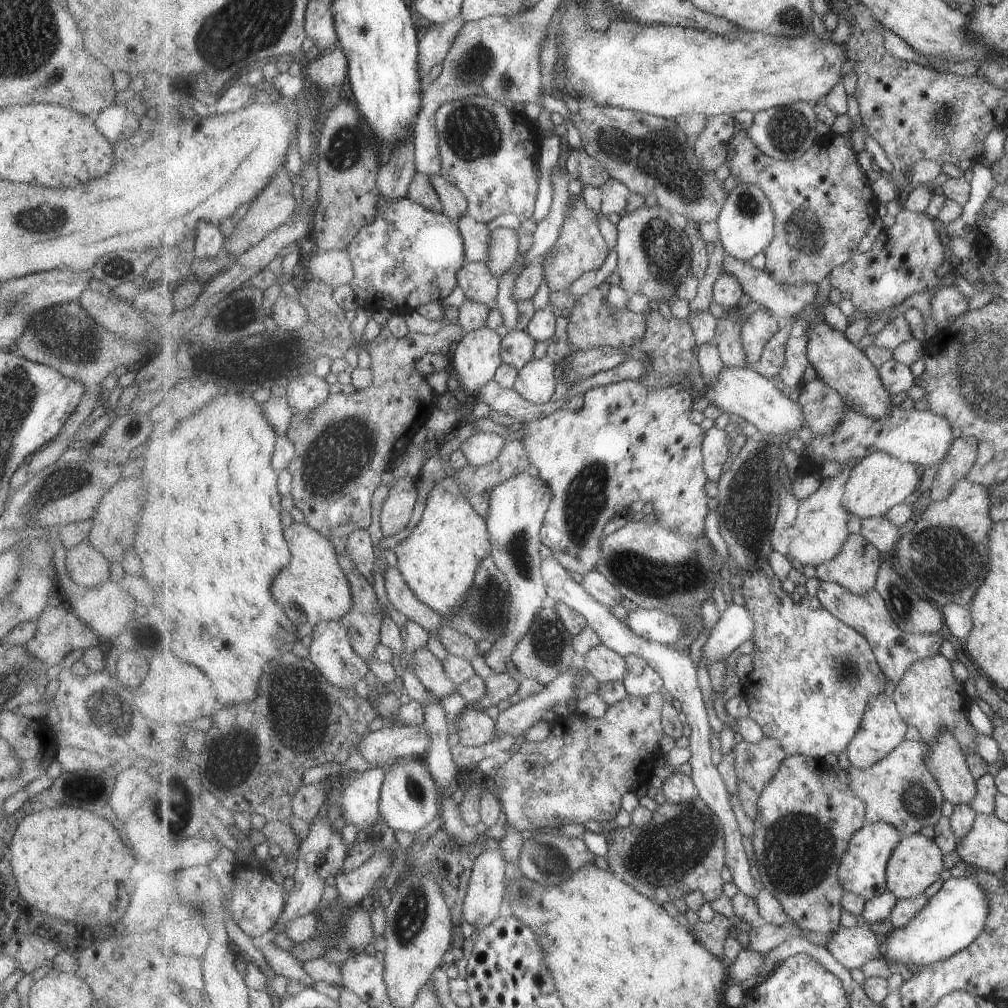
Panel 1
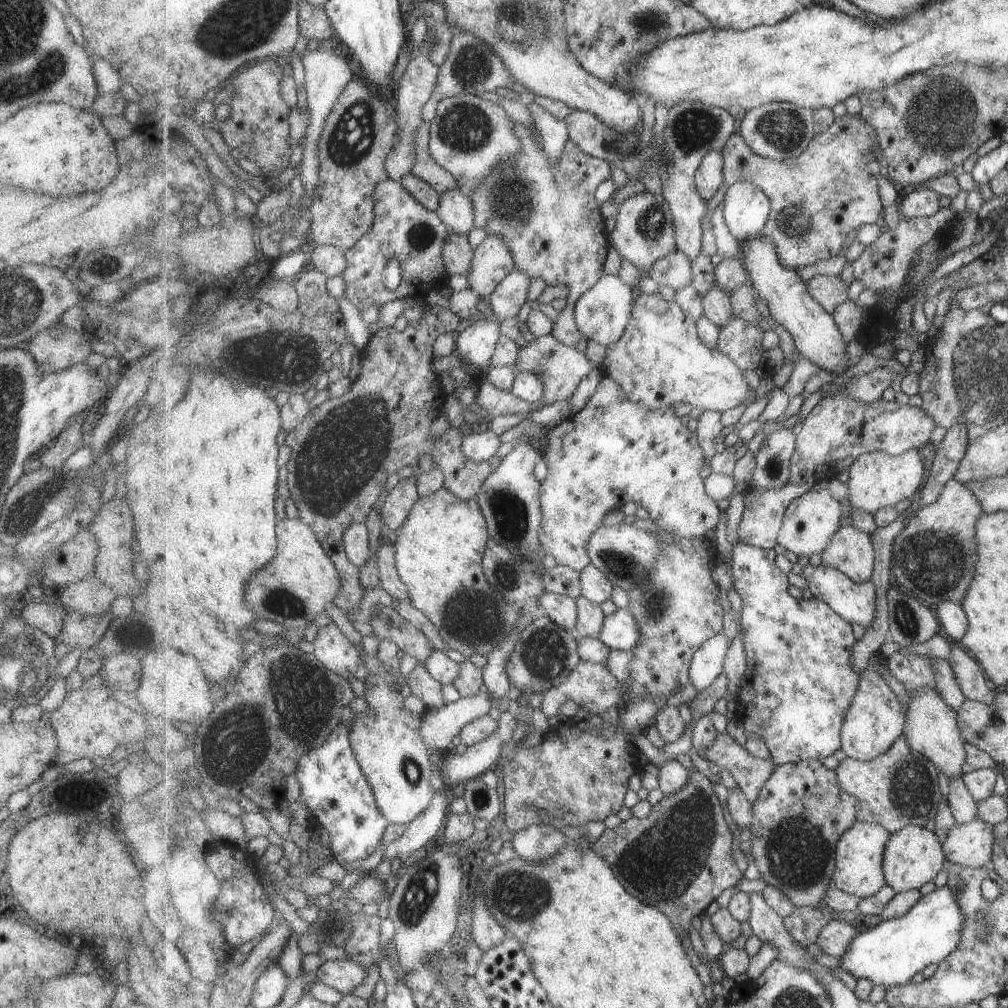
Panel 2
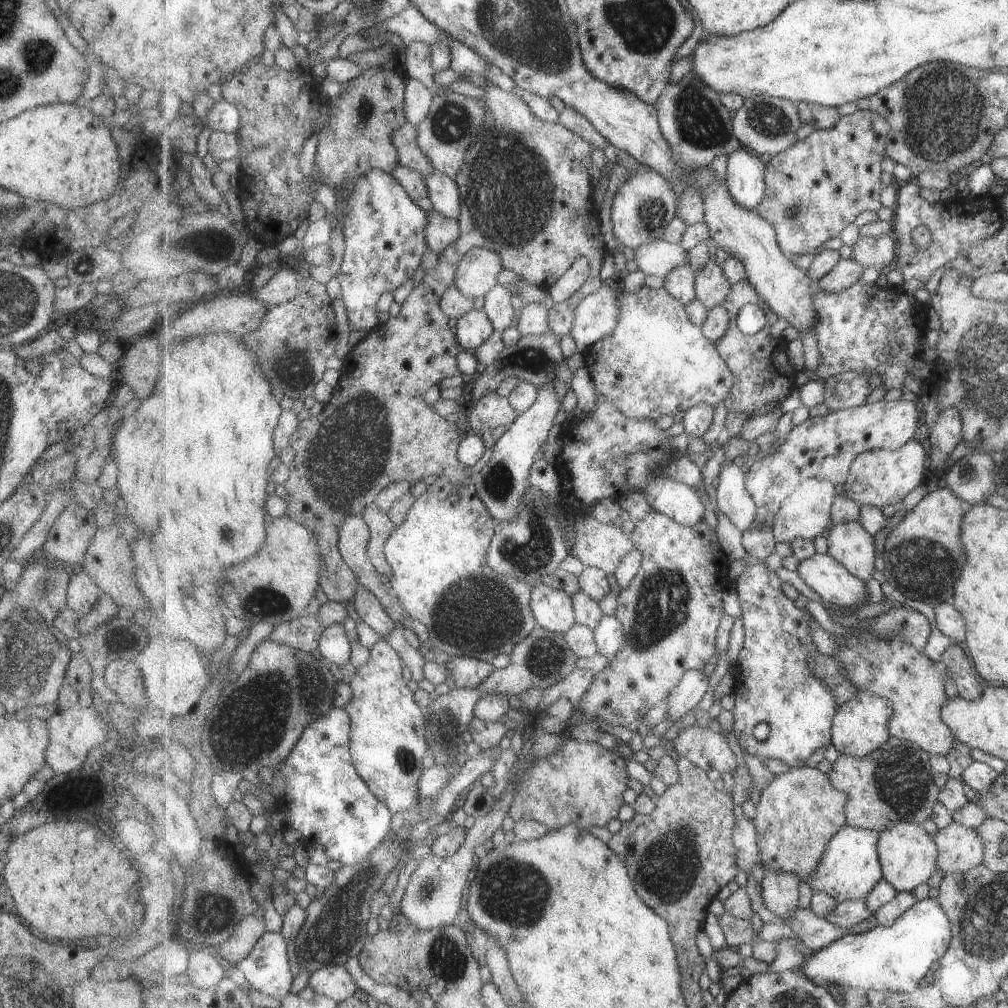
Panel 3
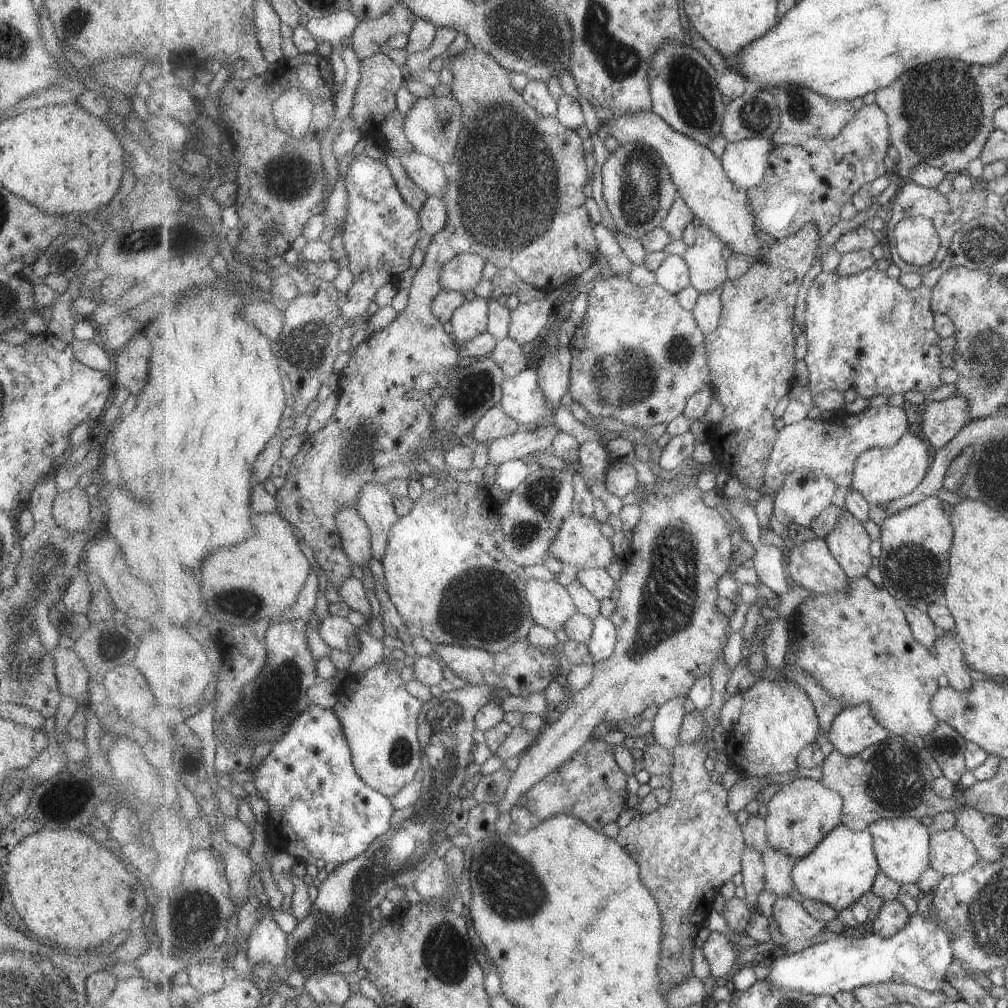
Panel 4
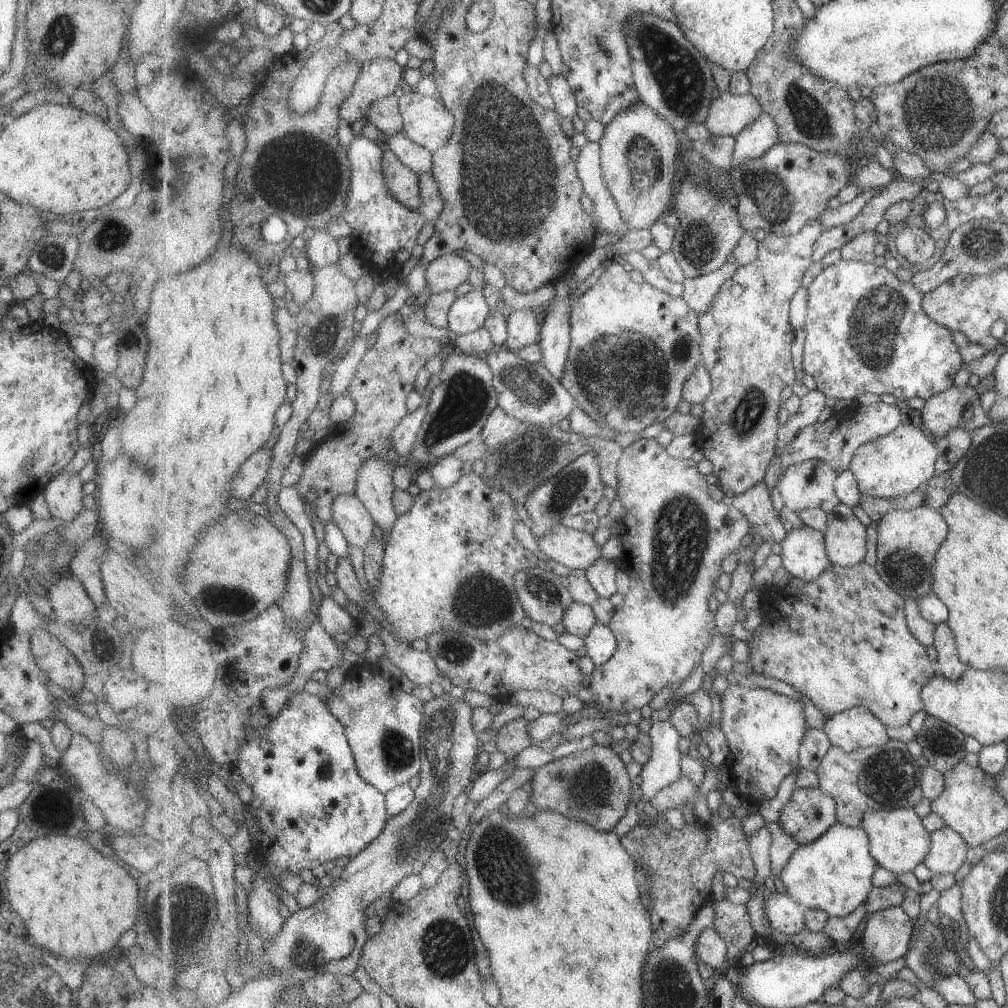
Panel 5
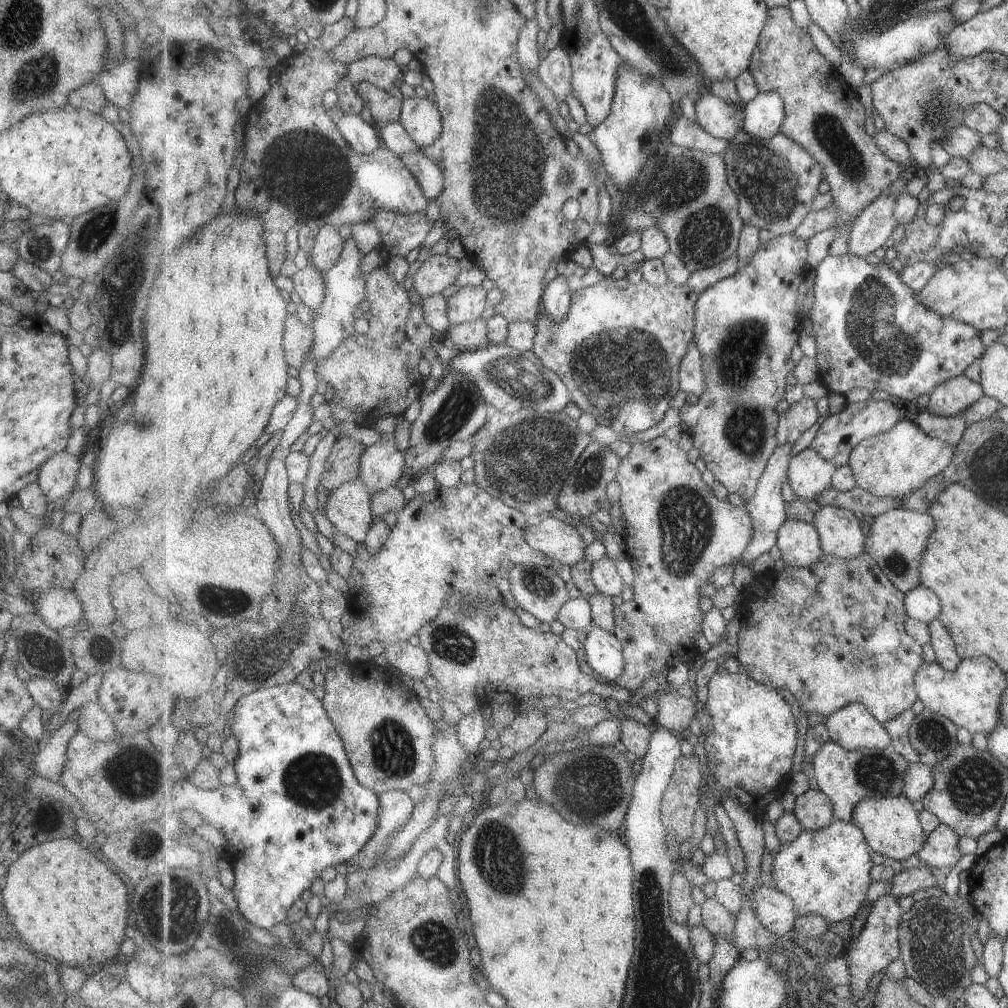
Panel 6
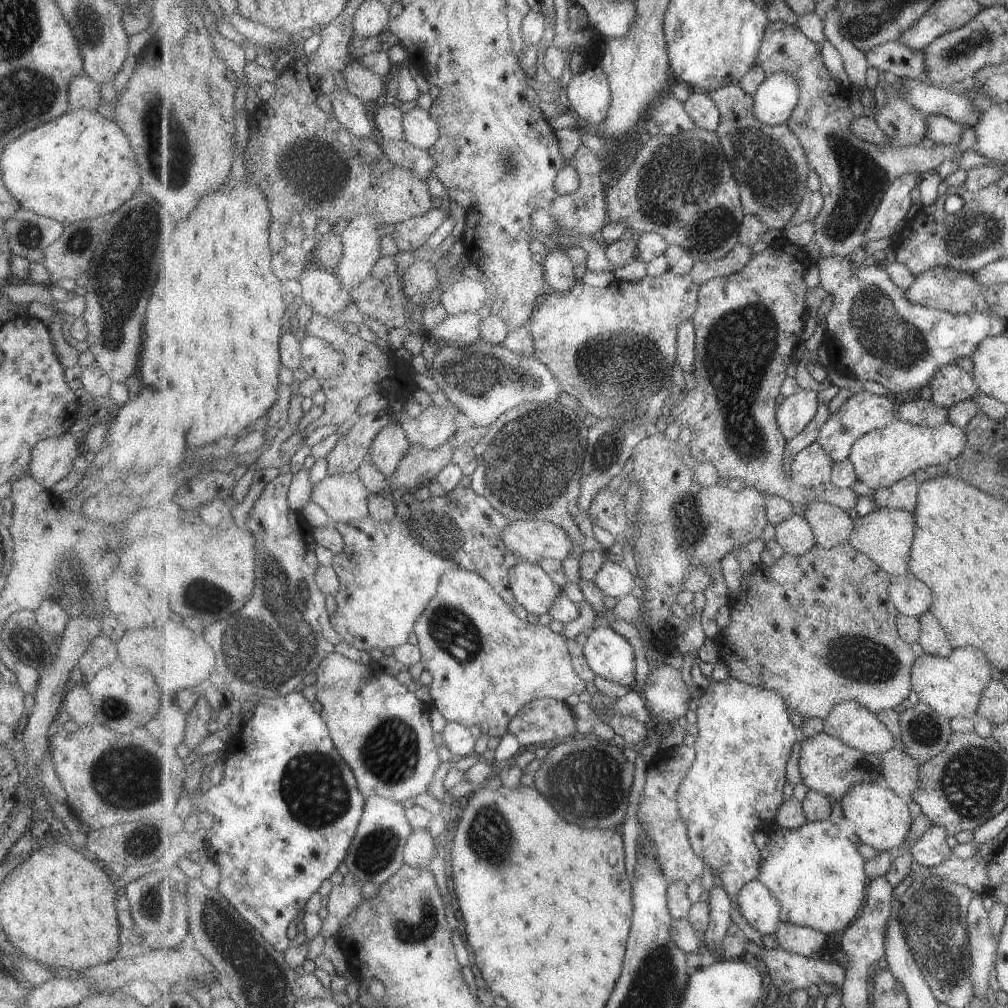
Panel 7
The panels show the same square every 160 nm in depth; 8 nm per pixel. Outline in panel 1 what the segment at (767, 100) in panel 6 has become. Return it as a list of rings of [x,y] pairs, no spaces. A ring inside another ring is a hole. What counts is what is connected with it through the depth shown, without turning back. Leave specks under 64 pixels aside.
[[[739,182],[726,198],[717,220],[721,242],[731,256],[747,261],[766,252],[776,235],[776,214],[766,192],[757,185]]]

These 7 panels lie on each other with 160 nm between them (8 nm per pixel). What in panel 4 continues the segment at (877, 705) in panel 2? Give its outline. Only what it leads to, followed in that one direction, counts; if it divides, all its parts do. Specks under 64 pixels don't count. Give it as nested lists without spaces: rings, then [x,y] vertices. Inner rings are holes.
[[[868,702],[844,708],[827,732],[833,748],[848,757],[885,742],[890,736],[891,733],[876,719]]]

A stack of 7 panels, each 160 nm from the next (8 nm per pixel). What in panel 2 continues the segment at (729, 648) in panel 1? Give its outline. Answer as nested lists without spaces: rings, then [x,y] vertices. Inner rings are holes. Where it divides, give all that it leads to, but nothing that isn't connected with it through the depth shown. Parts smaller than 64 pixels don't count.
[[[721,631],[713,639],[704,642],[694,654],[690,668],[690,684],[697,692],[711,686],[723,672],[730,642],[728,636]]]

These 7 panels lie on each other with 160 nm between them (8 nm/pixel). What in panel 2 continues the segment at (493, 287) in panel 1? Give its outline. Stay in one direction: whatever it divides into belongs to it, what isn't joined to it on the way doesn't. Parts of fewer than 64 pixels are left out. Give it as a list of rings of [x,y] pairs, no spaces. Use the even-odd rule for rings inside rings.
[[[451,232],[451,237],[444,244],[444,263],[449,276],[453,274],[470,273],[475,249],[469,244],[469,238],[463,233]]]

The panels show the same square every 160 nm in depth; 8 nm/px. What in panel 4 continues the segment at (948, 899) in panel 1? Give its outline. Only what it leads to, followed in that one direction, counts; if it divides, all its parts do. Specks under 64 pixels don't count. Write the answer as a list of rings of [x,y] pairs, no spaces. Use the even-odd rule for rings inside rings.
[[[915,913],[910,918],[910,921],[905,928],[902,928],[899,933],[894,934],[891,938],[883,938],[880,934],[873,932],[872,934],[867,935],[863,938],[851,938],[839,934],[835,938],[823,941],[822,943],[813,943],[810,945],[802,946],[802,949],[796,953],[787,953],[786,955],[781,954],[781,956],[771,957],[771,970],[767,979],[774,987],[781,989],[782,991],[801,991],[807,993],[808,995],[831,995],[835,996],[841,991],[852,991],[853,989],[859,989],[863,985],[874,985],[887,981],[897,981],[898,983],[909,983],[910,985],[918,986],[920,989],[929,991],[930,993],[941,992],[941,991],[950,991],[948,988],[948,982],[945,980],[947,978],[947,968],[951,966],[954,958],[954,948],[952,946],[952,941],[949,940],[949,936],[945,933],[945,930],[942,930],[941,926],[932,921],[928,916],[925,918],[921,914]]]

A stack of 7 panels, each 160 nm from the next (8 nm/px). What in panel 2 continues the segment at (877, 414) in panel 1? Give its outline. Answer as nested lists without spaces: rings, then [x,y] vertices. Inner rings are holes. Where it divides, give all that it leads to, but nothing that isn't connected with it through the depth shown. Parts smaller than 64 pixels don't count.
[[[763,234],[739,244],[739,247],[742,250],[741,259],[750,274],[750,282],[758,290],[758,296],[766,301],[774,320],[791,334],[801,357],[812,360],[823,370],[835,371],[837,376],[844,372],[849,364],[849,356],[845,352],[847,343],[840,326],[809,292],[808,281],[803,280],[798,269],[786,267],[780,261],[774,240]]]

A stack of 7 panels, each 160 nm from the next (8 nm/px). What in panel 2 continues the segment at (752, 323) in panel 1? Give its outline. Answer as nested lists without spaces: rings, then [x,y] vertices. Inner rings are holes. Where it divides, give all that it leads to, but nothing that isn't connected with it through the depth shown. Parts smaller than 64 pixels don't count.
[[[731,317],[728,323],[720,330],[718,349],[743,370],[754,370],[757,372],[760,363],[763,361],[765,351],[761,348],[763,344],[763,330],[755,325],[749,324],[749,321],[739,317]]]

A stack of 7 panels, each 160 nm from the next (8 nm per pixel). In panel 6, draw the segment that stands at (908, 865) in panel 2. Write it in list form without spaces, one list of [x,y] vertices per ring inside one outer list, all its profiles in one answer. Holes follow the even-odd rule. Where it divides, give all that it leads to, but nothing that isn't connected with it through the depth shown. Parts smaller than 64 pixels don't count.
[[[904,794],[896,797],[864,798],[852,813],[852,822],[861,827],[870,848],[887,858],[905,860],[918,854],[928,841],[928,834],[921,824],[920,812],[915,810],[913,801]]]

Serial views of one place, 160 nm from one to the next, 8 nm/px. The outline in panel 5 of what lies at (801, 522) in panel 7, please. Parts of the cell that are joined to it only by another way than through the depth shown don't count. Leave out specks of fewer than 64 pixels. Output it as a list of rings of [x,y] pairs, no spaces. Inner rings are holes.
[[[803,524],[802,527],[788,531],[780,543],[782,564],[793,576],[812,581],[833,564],[828,555],[824,533]]]

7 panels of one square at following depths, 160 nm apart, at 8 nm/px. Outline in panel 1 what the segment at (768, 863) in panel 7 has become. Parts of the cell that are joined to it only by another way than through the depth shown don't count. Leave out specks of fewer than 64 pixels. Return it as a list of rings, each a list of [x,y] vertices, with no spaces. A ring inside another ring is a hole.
[[[883,821],[866,824],[858,830],[852,836],[840,866],[840,879],[846,892],[864,896],[867,901],[885,894],[888,891],[888,862],[902,838],[901,831],[895,825]]]

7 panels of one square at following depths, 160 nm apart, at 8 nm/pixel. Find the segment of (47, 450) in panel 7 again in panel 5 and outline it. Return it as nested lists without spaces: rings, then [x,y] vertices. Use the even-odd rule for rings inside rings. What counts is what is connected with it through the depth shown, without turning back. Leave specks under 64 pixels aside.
[[[62,469],[46,482],[41,493],[47,504],[50,516],[59,518],[66,525],[82,508],[81,479],[77,473]]]

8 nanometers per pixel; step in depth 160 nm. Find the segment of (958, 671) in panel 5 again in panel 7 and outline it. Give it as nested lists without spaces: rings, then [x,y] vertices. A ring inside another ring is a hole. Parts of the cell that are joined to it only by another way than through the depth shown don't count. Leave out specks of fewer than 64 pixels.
[[[929,610],[919,619],[922,624],[919,643],[923,651],[940,657],[951,656],[954,651],[953,645],[935,614]]]

